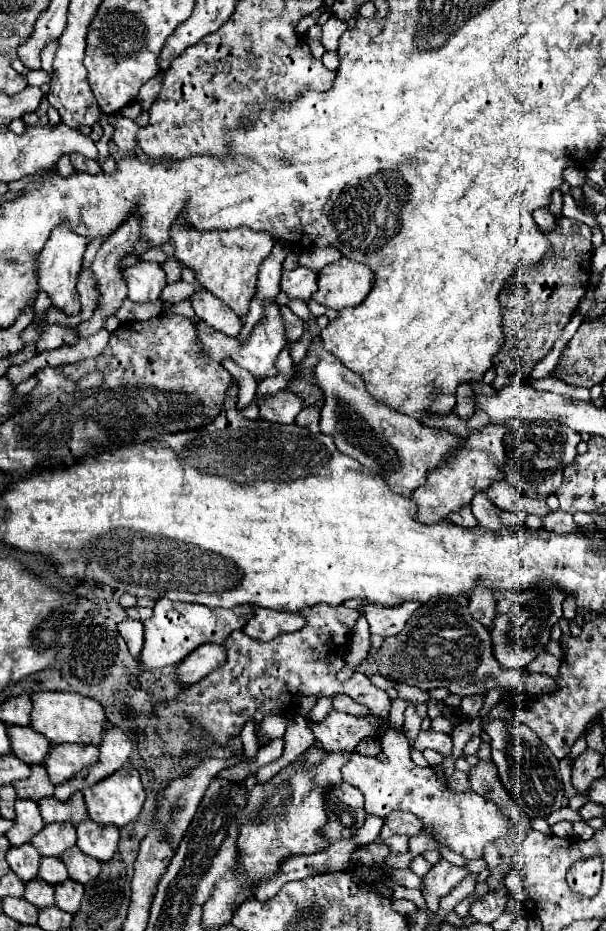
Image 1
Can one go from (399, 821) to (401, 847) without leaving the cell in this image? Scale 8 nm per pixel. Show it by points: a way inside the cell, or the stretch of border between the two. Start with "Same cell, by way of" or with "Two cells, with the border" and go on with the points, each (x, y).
Two cells, with the border (385, 843), (385, 841), (387, 841), (388, 838), (391, 838), (395, 835), (406, 835), (409, 837)

